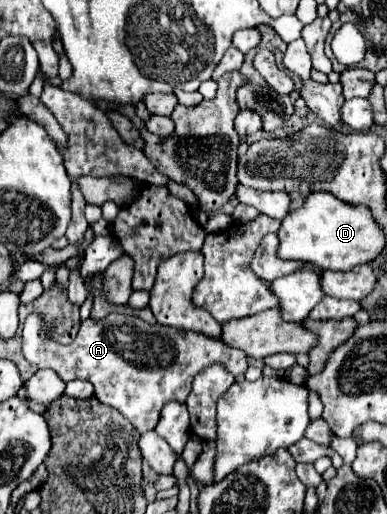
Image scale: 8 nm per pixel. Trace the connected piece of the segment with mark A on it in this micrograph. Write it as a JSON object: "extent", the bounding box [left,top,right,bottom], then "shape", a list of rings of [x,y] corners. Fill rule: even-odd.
{"extent":[22,312,248,428],"shape":[[[32,312],[26,322],[24,322],[24,332],[22,332],[22,352],[26,356],[28,362],[36,364],[39,369],[54,370],[64,382],[70,380],[88,380],[94,386],[94,396],[102,402],[108,404],[112,408],[118,408],[132,426],[150,426],[154,428],[160,420],[160,410],[166,402],[184,402],[188,392],[190,392],[190,384],[194,380],[194,376],[206,368],[208,364],[220,362],[224,364],[234,376],[244,374],[248,368],[248,356],[232,346],[226,346],[222,340],[192,332],[192,330],[180,330],[180,328],[170,328],[170,326],[162,326],[162,324],[148,324],[142,318],[134,318],[134,316],[126,316],[126,314],[116,314],[110,312],[106,318],[88,318],[86,322],[82,322],[78,336],[72,344],[56,344],[52,338],[42,334],[42,316],[38,312]]]}

